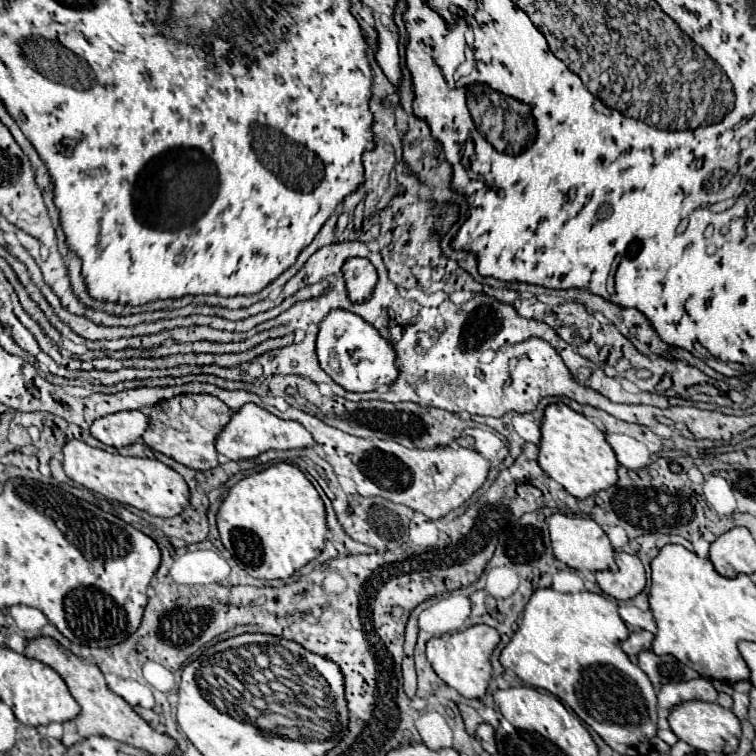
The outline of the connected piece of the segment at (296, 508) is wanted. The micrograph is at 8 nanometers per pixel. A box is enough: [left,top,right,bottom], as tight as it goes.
[216,463,326,579]

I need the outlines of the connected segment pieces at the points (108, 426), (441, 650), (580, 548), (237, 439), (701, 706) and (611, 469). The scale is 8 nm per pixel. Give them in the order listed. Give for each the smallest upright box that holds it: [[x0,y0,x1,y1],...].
[[90,411,150,449],[426,625,500,699],[548,513,618,571],[216,405,316,461],[670,701,742,755],[538,403,618,499]]

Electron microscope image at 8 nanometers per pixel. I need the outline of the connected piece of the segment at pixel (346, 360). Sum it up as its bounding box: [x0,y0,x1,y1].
[316,309,400,393]

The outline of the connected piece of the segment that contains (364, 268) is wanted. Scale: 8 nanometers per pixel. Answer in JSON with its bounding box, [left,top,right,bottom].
[342,259,378,303]

